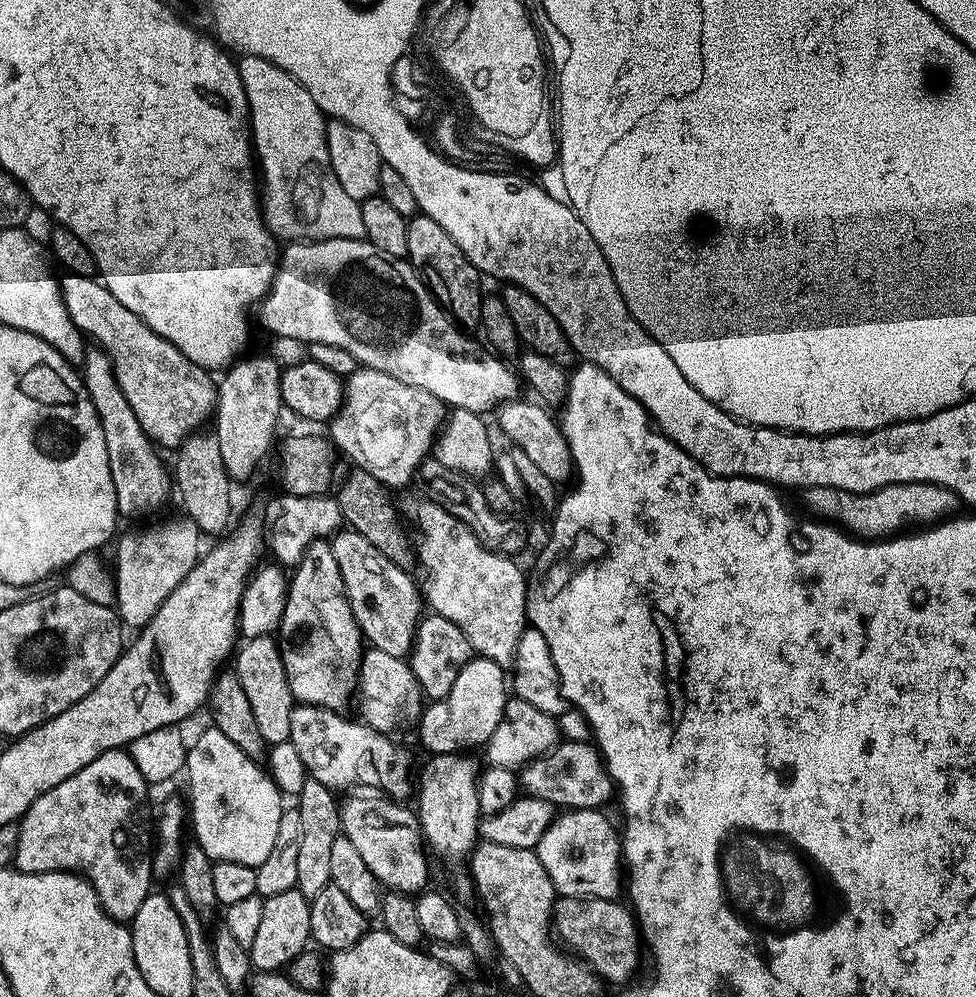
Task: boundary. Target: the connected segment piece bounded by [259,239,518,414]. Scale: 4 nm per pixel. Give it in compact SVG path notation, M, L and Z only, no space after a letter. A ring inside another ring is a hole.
M367 239L362 240L313 240L311 242L292 242L283 249L278 260L276 278L272 281L272 287L268 289L267 296L264 297L260 308L260 320L276 336L285 336L288 340L304 340L305 345L312 343L328 343L330 346L341 347L342 350L349 351L360 366L373 368L382 374L390 374L390 378L398 378L398 382L406 382L406 386L418 386L434 398L444 401L449 409L461 408L481 414L487 413L487 408L495 409L497 406L517 399L516 384L518 376L515 371L507 368L509 366L499 355L493 354L479 339L471 340L471 335L465 334L454 323L451 315L432 298L423 282L419 280L417 269L404 258L393 258L383 256L373 244Z

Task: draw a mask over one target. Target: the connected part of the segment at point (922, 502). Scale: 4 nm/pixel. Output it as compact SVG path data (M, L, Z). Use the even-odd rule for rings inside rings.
M891 484L885 488L879 488L873 492L847 492L837 488L809 488L803 493L804 504L816 516L825 516L825 521L835 522L843 526L856 538L888 538L891 532L899 533L907 524L920 524L916 526L932 526L945 518L951 517L958 505L958 497L949 488L943 488L941 484Z

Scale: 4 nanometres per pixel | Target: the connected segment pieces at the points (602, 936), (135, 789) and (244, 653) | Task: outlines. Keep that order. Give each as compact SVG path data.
M560 896L554 909L554 928L558 936L558 931L560 931L561 937L559 936L559 939L561 941L564 939L565 942L563 941L563 943L577 957L583 958L588 967L605 981L630 979L632 971L636 968L636 963L640 960L642 936L638 931L635 915L625 905L624 908L616 900L603 900L602 898L594 898L593 896Z
M124 750L115 752L107 752L98 758L94 758L94 762L90 762L90 766L82 766L82 770L78 770L78 774L74 774L70 778L66 778L66 782L58 782L58 786L54 786L50 790L46 790L46 794L33 802L30 810L26 810L26 814L20 817L18 823L20 833L18 834L18 844L16 846L15 867L21 872L74 872L84 877L92 889L98 894L100 905L104 907L104 913L107 916L113 916L115 920L121 922L131 922L138 914L138 906L142 906L142 902L153 891L152 880L154 881L154 873L152 871L152 858L154 855L154 832L148 829L148 812L144 807L148 804L148 789L150 784L144 780L142 771L138 770L135 765L134 758Z
M254 636L245 639L234 656L234 661L236 660L234 675L238 678L238 682L242 682L242 690L246 690L250 710L253 710L258 730L262 730L262 738L268 746L289 740L290 714L294 707L292 691L284 669L284 658L281 649L276 649L274 641L272 636Z

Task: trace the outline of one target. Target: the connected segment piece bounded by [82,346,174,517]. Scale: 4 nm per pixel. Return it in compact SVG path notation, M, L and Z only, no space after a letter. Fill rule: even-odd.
M92 346L87 352L88 349L82 356L82 379L88 396L94 402L94 410L102 422L102 434L106 434L106 454L110 462L110 478L114 482L117 513L121 517L144 516L147 512L162 507L168 500L168 492L170 496L173 491L174 484L170 479L169 469L168 472L164 469L157 445L149 440L134 410L130 410L130 402L126 402L126 394L122 394L116 375L112 372L108 353L99 346Z

